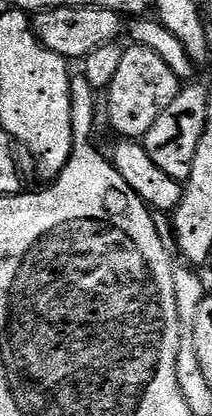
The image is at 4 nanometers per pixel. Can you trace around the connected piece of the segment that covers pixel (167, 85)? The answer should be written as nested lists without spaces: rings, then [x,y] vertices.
[[[136,45],[125,49],[119,62],[119,69],[116,70],[107,90],[109,123],[113,126],[114,133],[125,141],[144,140],[151,125],[155,125],[163,109],[167,109],[171,101],[175,101],[182,86],[182,80],[177,79],[175,73],[171,73],[167,61],[163,61],[163,57],[155,57],[151,49]]]

